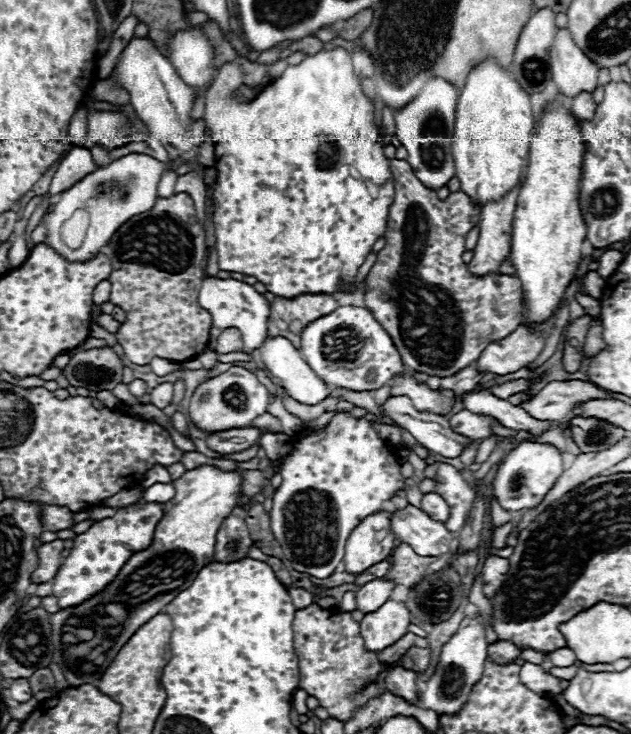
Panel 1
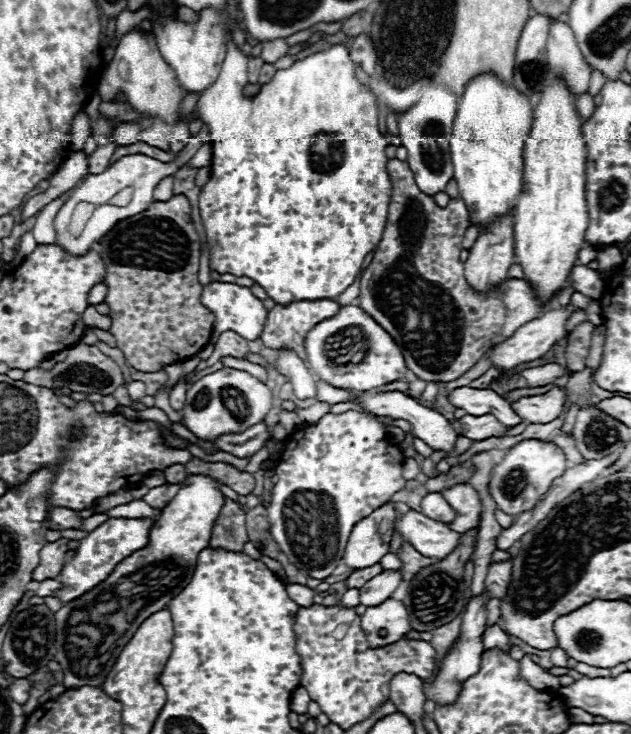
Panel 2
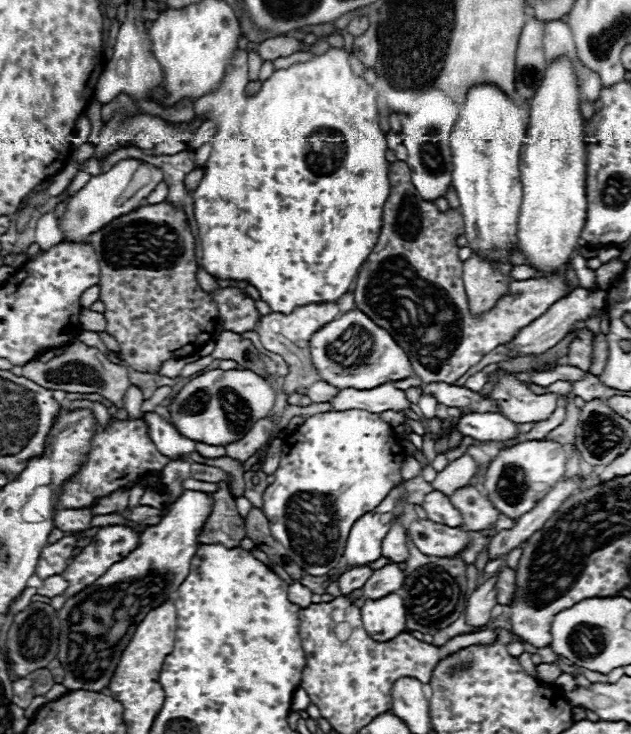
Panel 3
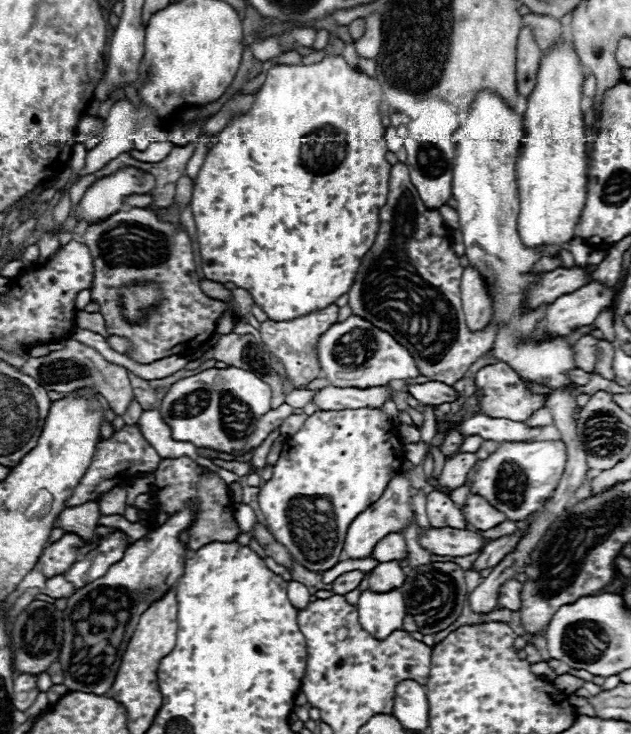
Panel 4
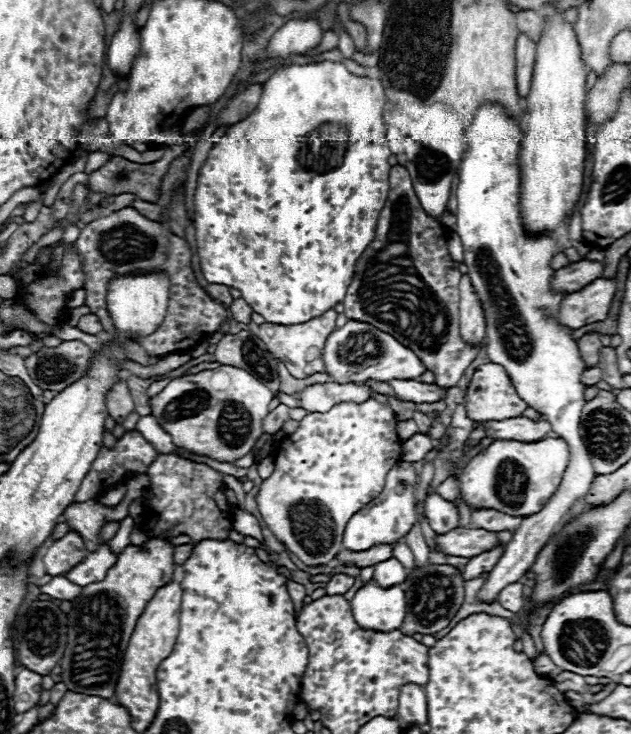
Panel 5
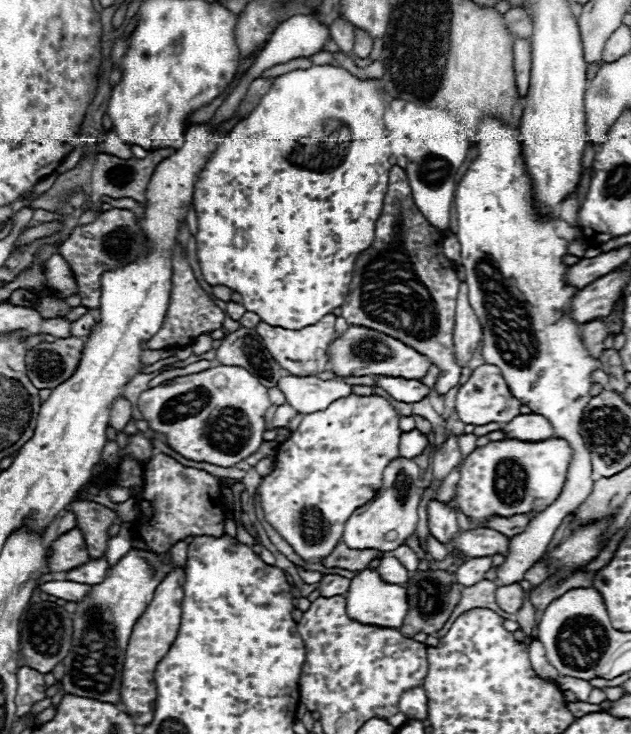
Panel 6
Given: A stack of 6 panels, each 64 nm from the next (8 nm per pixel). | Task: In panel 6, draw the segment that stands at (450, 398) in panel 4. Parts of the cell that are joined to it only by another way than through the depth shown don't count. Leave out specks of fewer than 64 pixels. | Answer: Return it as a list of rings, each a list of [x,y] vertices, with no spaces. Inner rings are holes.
[[[378,378],[380,388],[384,388],[394,400],[400,402],[420,402],[430,394],[430,388],[418,380],[406,380],[406,378]]]

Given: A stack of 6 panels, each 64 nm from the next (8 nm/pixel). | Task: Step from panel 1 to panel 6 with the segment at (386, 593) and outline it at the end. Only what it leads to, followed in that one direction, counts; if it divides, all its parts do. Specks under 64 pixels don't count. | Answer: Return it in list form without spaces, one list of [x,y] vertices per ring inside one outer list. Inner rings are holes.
[[[384,556],[376,568],[376,572],[380,574],[380,578],[388,584],[404,584],[408,582],[408,570],[400,564],[398,558],[392,556]]]

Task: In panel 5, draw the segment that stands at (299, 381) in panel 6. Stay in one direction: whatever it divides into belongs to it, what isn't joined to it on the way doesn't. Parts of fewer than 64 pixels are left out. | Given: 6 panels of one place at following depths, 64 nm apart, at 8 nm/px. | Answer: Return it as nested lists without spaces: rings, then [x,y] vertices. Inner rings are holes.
[[[314,384],[306,390],[302,390],[302,408],[308,412],[328,412],[332,406],[340,402],[366,402],[372,398],[370,386],[358,386],[358,384]]]

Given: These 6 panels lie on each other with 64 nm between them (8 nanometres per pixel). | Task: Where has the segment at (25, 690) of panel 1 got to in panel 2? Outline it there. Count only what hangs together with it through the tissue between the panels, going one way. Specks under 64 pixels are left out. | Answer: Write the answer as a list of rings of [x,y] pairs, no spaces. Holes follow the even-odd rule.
[[[14,680],[12,686],[10,686],[10,696],[18,704],[28,702],[28,696],[30,696],[28,692],[30,692],[30,682],[28,680]]]

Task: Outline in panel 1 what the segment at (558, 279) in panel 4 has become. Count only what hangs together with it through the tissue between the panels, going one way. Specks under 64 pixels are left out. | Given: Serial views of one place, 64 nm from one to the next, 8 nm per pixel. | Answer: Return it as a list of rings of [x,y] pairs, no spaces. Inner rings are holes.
[[[390,160],[394,178],[394,202],[386,226],[386,246],[378,252],[378,260],[368,274],[368,292],[364,296],[366,308],[392,336],[404,364],[412,370],[430,376],[452,376],[464,366],[478,360],[484,346],[498,342],[520,326],[520,280],[508,274],[474,276],[462,260],[466,252],[466,236],[480,222],[480,206],[462,190],[452,192],[440,200],[436,190],[426,188],[406,160]]]

